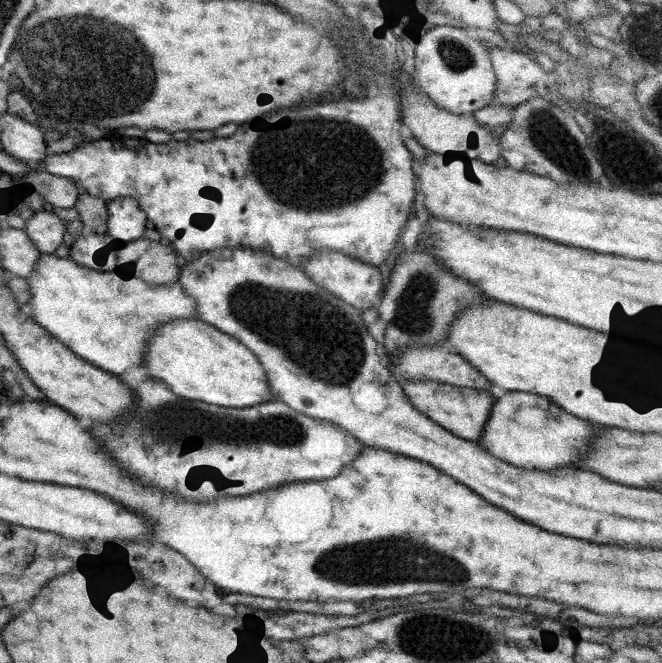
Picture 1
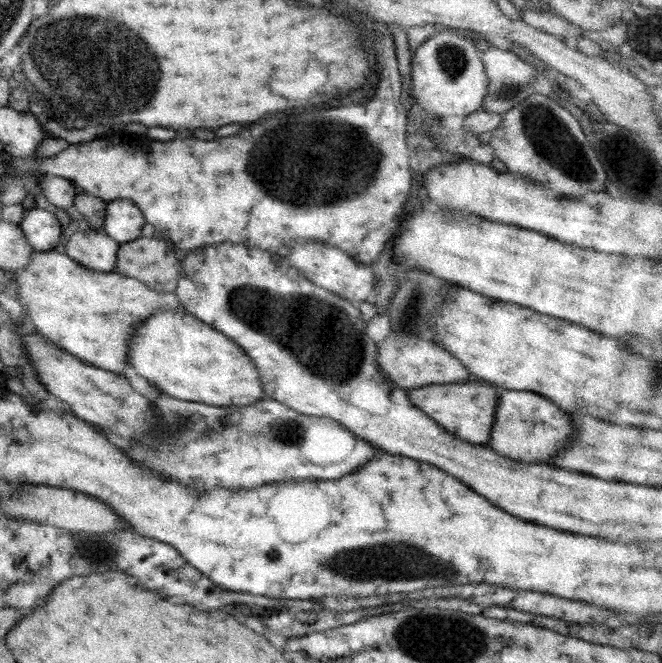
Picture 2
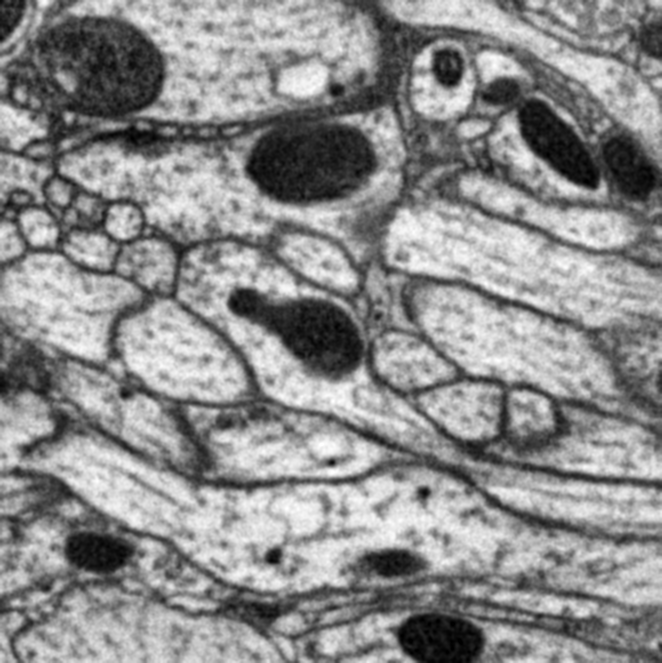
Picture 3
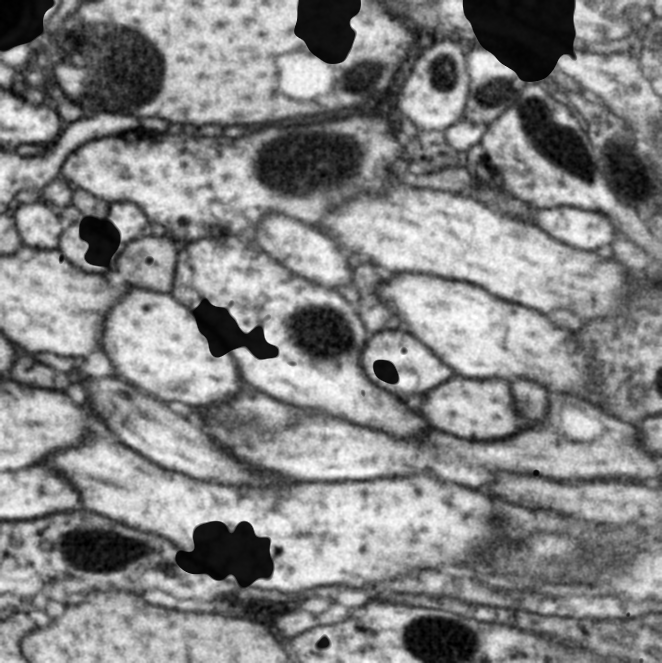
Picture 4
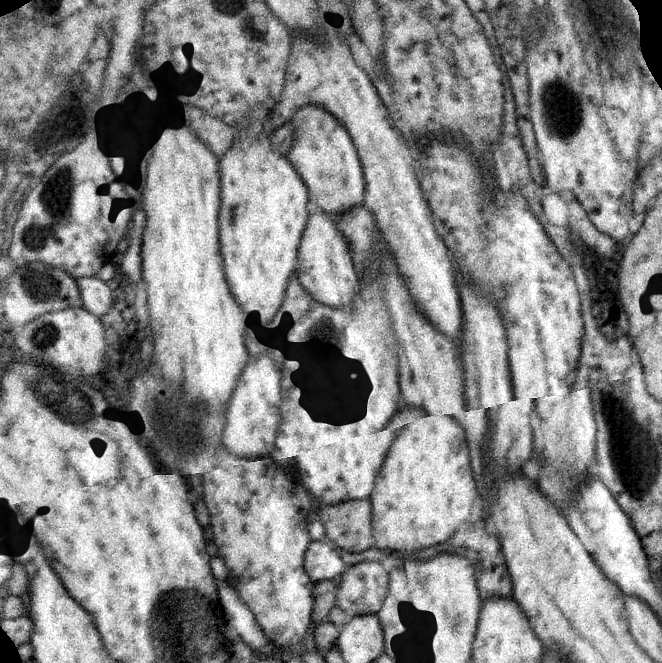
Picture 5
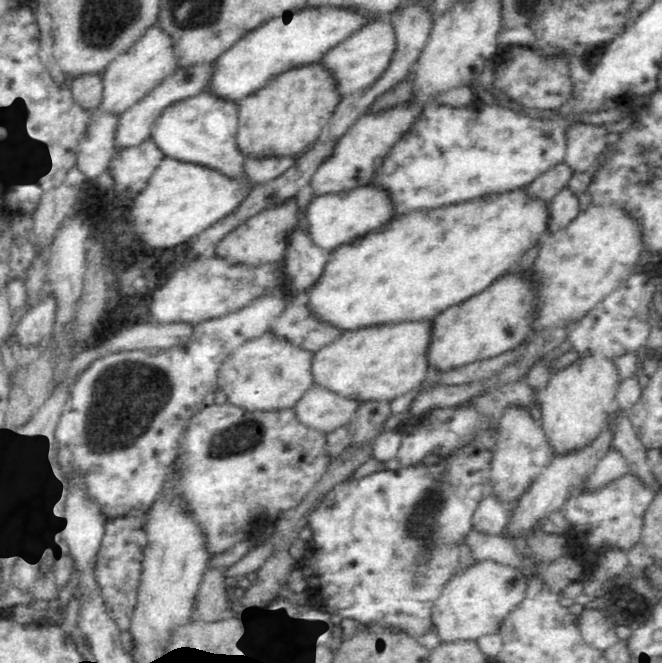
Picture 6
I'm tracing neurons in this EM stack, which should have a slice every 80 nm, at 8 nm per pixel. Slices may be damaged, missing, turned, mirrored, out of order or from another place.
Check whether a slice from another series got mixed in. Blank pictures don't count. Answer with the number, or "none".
6

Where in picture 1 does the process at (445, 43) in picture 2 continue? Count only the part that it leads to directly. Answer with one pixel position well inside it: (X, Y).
(456, 72)

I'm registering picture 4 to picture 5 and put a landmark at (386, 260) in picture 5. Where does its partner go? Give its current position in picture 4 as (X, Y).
(372, 421)

